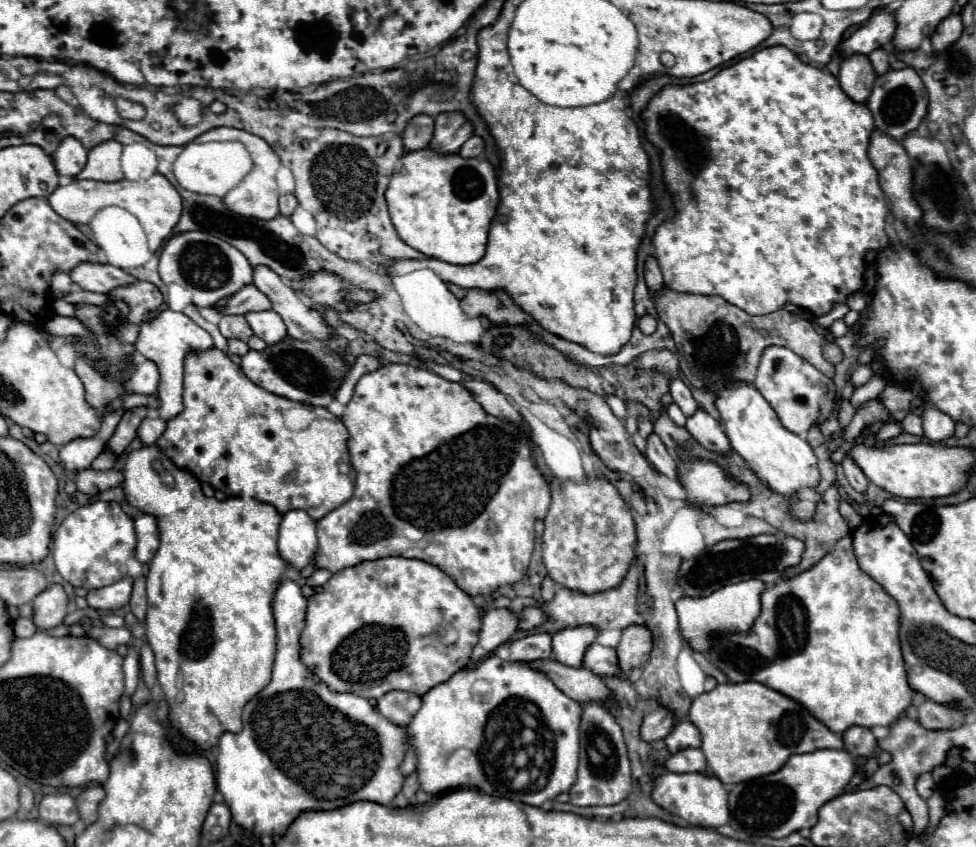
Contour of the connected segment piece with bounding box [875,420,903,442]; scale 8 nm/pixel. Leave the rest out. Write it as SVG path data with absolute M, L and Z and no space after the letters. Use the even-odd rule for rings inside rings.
M891 420L891 422L887 422L887 424L885 424L877 434L875 434L875 438L877 438L877 442L887 442L887 440L895 438L901 430L903 430L903 428L901 428L901 422Z

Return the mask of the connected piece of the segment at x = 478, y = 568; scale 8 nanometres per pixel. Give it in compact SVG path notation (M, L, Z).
M387 364L377 368L375 372L369 372L361 376L361 380L355 384L355 392L351 402L345 406L345 426L349 430L349 454L351 454L351 466L357 474L355 478L355 494L349 502L343 506L335 508L329 512L325 518L317 522L317 538L319 538L319 548L315 554L315 566L325 568L329 572L343 570L347 566L355 566L365 560L379 560L385 556L403 556L403 558L417 558L423 562L429 562L437 568L441 568L445 574L453 578L453 582L465 590L469 596L485 596L499 586L513 584L523 578L533 544L535 544L535 522L545 518L549 504L551 504L551 494L549 494L549 484L541 476L539 468L535 466L531 458L531 448L527 434L515 428L511 422L503 422L495 416L489 416L469 394L469 390L463 384L449 382L441 376L437 376L431 370L421 370L413 368L407 364Z

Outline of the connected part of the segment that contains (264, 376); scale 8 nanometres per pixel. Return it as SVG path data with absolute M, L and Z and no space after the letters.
M287 336L281 344L267 346L267 350L263 352L249 350L241 358L241 370L251 382L255 382L271 394L327 408L329 402L335 398L335 390L341 384L345 362L323 350L317 342L299 342Z

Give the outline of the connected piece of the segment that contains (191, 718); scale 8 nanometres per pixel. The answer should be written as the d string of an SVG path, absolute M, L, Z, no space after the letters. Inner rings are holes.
M141 446L137 450L131 450L127 460L125 460L125 468L123 468L123 492L125 498L131 506L135 506L139 512L151 514L157 518L157 528L159 528L159 536L161 536L161 546L155 554L155 558L149 564L149 574L147 574L147 618L145 618L145 628L147 628L147 642L155 654L155 668L157 668L157 680L159 686L167 698L169 704L169 722L175 730L179 730L191 744L195 744L201 750L209 750L213 748L221 734L225 732L241 732L241 712L243 706L255 698L269 682L271 682L271 668L273 668L273 660L275 660L275 620L273 620L273 610L271 610L271 600L275 594L275 588L279 584L279 580L283 578L283 572L287 568L287 564L279 558L277 552L277 536L279 536L279 522L281 516L277 514L277 510L269 504L263 504L255 498L227 498L227 500L217 500L217 498L207 498L201 492L201 486L197 482L197 478L193 478L193 474L189 474L189 470L177 470L177 466L173 466L173 462L169 462L169 458L165 458L165 454L161 454L161 448L157 446ZM171 478L173 484L167 486L163 480Z

